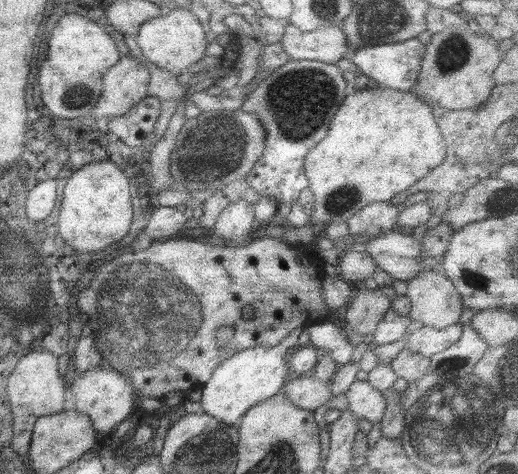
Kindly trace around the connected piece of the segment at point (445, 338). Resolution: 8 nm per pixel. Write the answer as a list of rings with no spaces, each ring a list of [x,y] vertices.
[[[460,323],[440,329],[422,325],[415,326],[412,332],[409,333],[403,349],[429,358],[431,355],[452,345],[460,337],[461,328]]]

